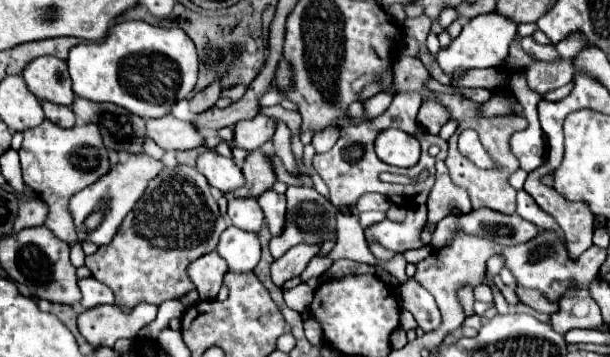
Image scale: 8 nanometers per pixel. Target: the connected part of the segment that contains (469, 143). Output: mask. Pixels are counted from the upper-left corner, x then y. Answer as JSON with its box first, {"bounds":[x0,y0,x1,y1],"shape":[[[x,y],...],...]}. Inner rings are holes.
{"bounds":[458,130,493,168],"shape":[[[463,130],[458,139],[458,147],[463,156],[467,156],[469,160],[473,160],[477,166],[481,168],[493,168],[491,158],[487,156],[487,152],[483,150],[479,137],[474,130]]]}

